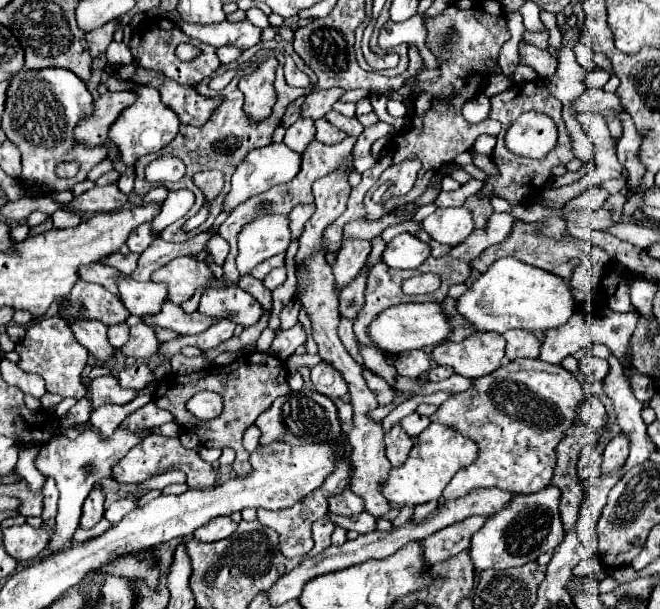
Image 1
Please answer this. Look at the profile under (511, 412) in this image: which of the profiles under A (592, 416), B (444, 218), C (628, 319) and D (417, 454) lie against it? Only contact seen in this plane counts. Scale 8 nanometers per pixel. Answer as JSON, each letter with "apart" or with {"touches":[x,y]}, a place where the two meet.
{"A":{"touches":[578,404]},"B":"apart","C":{"touches":[547,361]},"D":{"touches":[465,436]}}

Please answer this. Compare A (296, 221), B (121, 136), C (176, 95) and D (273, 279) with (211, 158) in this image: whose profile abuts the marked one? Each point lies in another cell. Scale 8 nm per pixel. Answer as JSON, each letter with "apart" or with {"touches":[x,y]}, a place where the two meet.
{"A":"apart","B":{"touches":[176,136]},"C":{"touches":[212,114]},"D":"apart"}

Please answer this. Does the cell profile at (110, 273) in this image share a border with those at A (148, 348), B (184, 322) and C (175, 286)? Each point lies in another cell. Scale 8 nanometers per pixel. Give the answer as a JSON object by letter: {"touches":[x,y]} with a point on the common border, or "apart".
{"A":"apart","B":"apart","C":"apart"}

